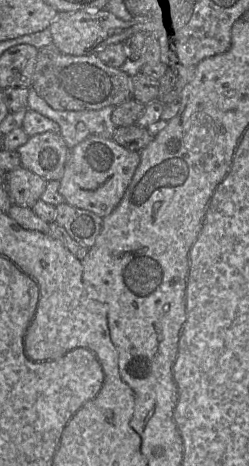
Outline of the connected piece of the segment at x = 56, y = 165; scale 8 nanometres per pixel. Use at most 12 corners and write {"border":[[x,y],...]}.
{"border":[[59,132],[29,138],[17,150],[22,167],[60,181],[70,148]]}

